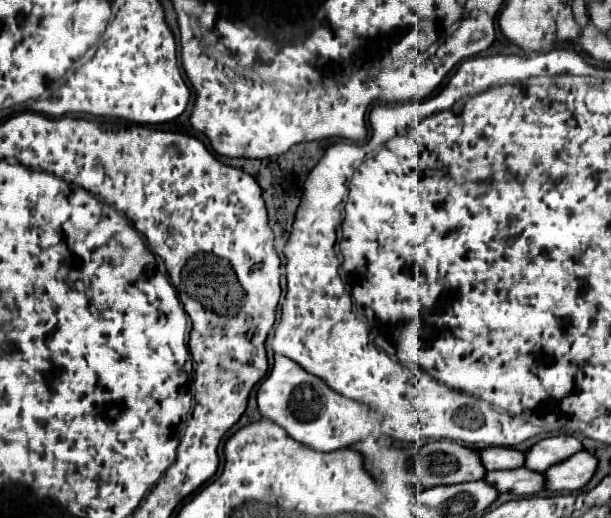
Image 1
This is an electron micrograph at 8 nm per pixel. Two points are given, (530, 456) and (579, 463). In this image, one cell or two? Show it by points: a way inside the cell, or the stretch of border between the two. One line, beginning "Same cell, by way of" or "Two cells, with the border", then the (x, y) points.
Two cells, with the border (544, 473), (551, 465), (564, 461), (567, 457), (584, 450)

